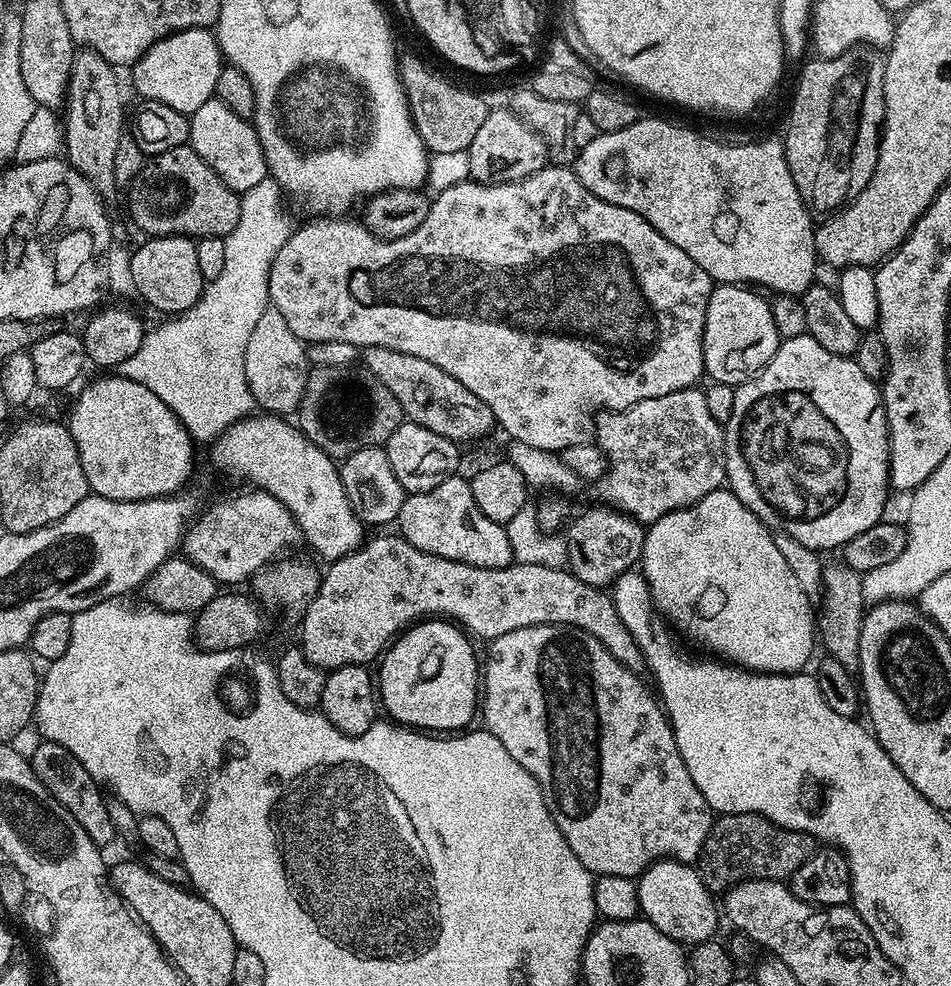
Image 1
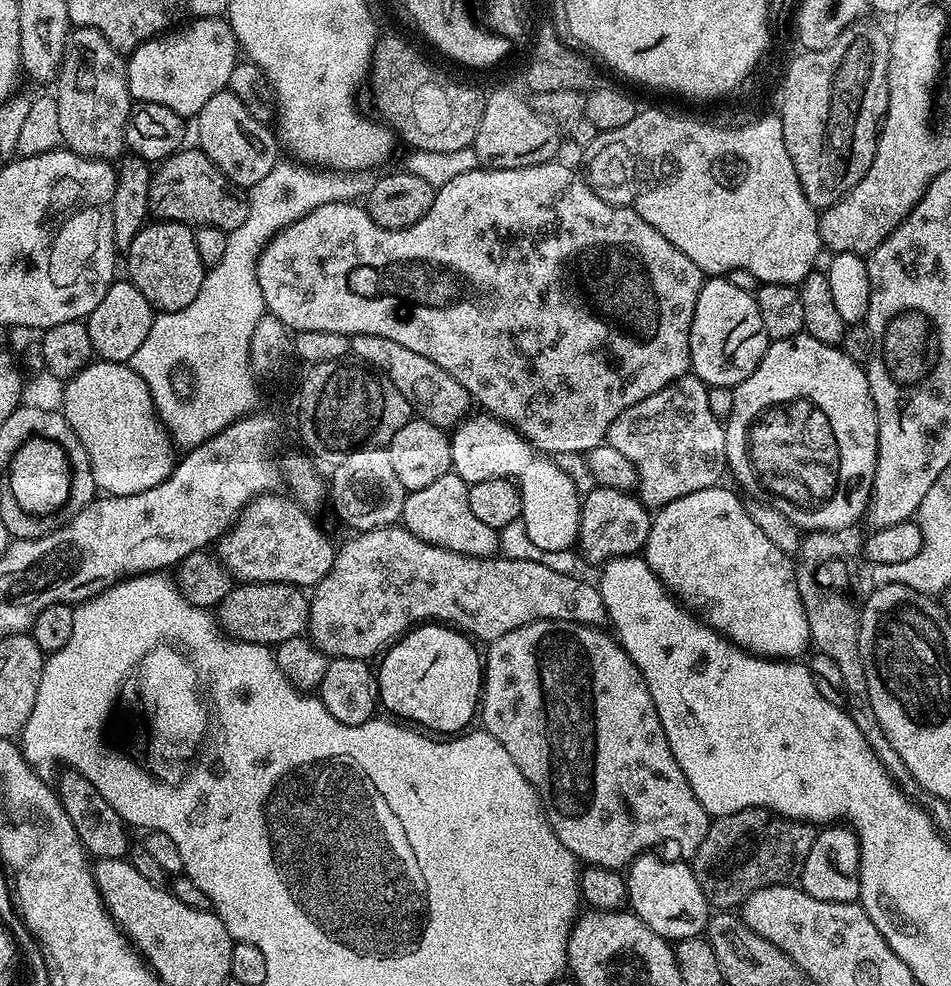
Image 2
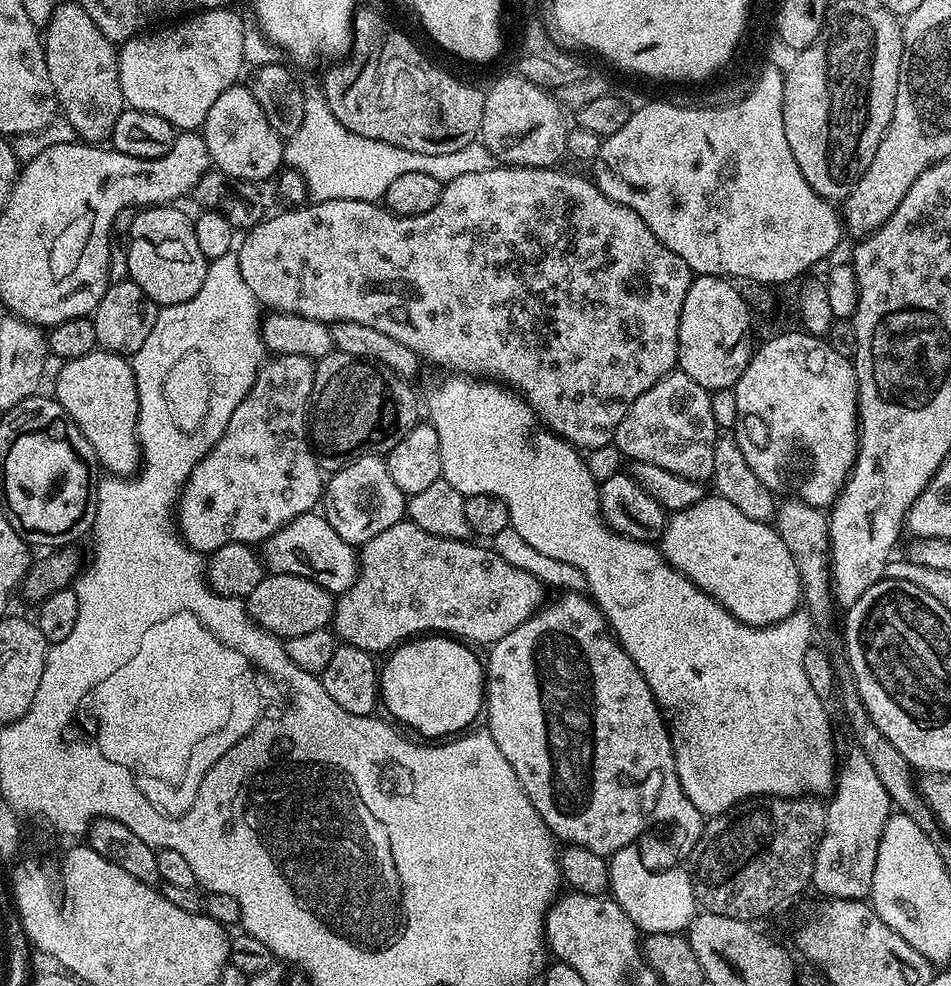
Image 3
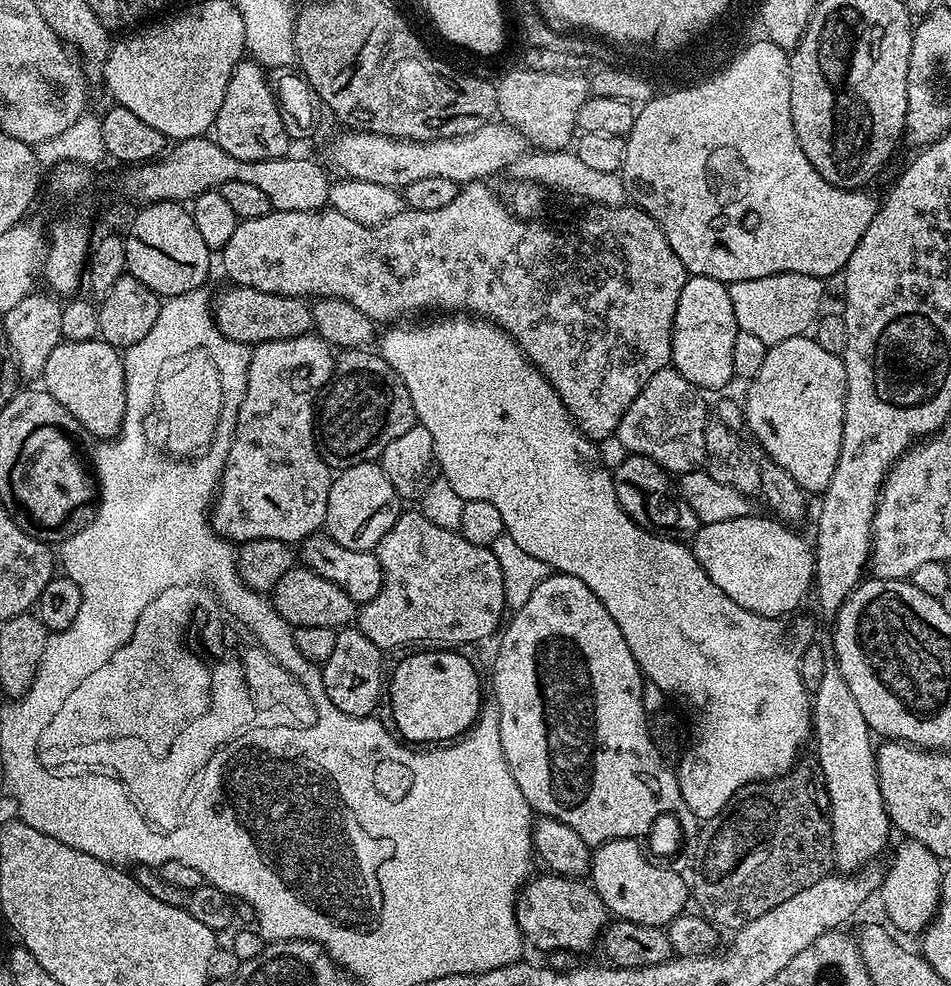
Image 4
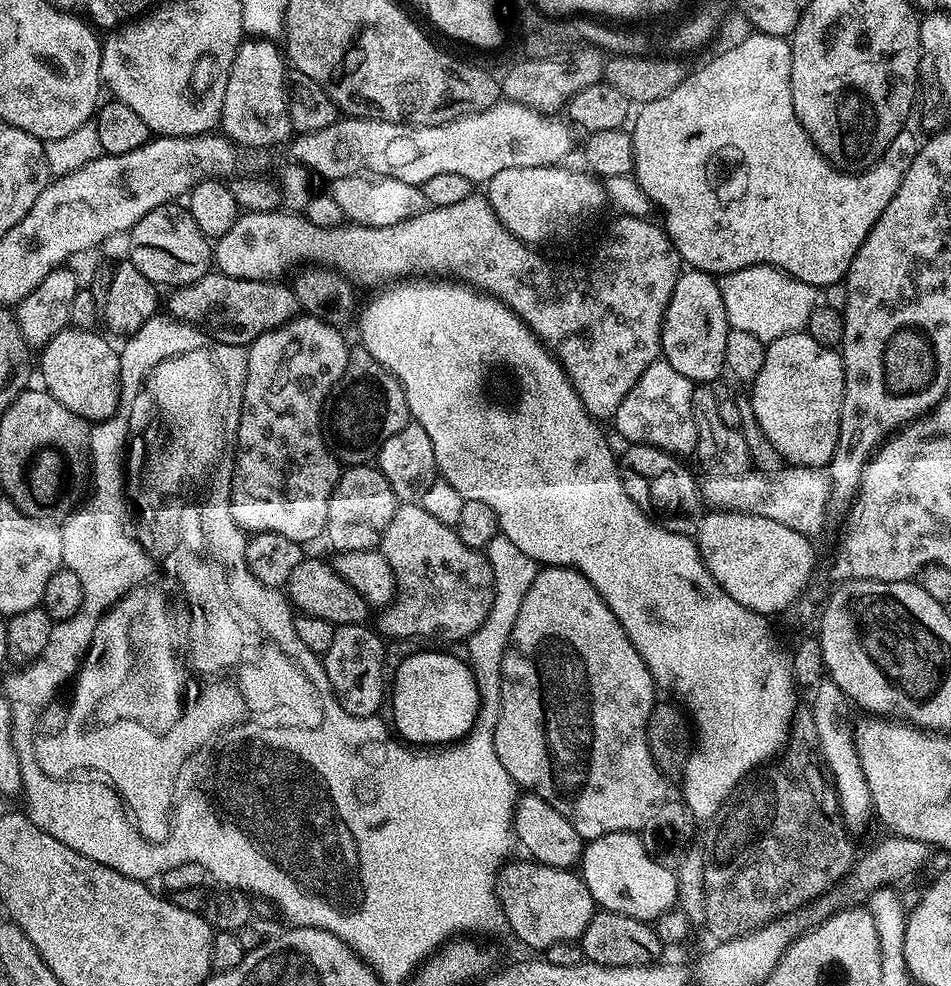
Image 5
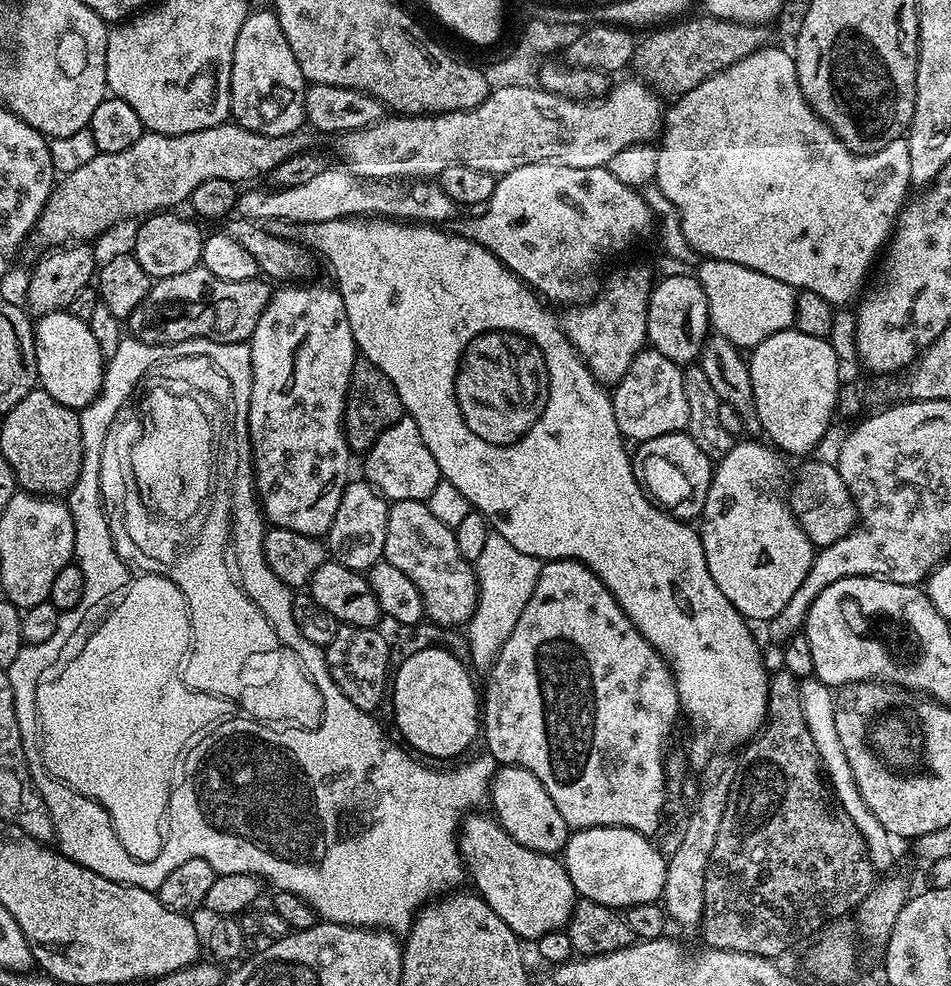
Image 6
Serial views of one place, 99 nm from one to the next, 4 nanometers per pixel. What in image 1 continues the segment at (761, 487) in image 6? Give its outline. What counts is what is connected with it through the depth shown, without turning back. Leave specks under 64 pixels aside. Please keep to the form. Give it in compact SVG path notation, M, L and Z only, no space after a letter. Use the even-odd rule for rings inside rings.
M717 490L706 494L706 498L702 498L696 504L691 504L689 508L674 510L662 518L658 518L653 524L647 525L639 567L642 569L644 581L648 583L652 604L657 613L665 621L670 622L671 627L677 633L685 632L690 639L705 644L712 651L709 653L715 654L725 662L731 662L753 672L791 674L807 669L808 659L812 656L812 647L817 647L818 644L818 624L814 619L813 601L802 590L802 586L798 586L798 578L794 578L794 570L790 570L790 566L786 566L786 558L782 558L778 546L774 546L774 535L768 525L761 522L730 490Z

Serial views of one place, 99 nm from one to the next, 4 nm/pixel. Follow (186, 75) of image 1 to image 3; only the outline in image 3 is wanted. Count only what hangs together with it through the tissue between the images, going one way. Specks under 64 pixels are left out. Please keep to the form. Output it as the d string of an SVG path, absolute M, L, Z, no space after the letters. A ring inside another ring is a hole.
M231 7L206 8L161 27L164 28L161 32L148 30L123 41L118 55L125 105L158 114L158 118L166 118L178 130L199 129L222 90L241 79L240 67L246 64L243 58L246 24L232 11Z

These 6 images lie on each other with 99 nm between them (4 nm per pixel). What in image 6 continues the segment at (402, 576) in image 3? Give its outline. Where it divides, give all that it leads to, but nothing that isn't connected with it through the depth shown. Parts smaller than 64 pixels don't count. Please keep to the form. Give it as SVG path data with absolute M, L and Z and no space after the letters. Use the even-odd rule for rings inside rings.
M398 500L389 507L383 559L390 566L398 566L398 570L418 586L429 621L432 619L444 628L467 625L478 602L476 569L469 560L462 558L455 531L442 526L442 522L430 514L425 501Z

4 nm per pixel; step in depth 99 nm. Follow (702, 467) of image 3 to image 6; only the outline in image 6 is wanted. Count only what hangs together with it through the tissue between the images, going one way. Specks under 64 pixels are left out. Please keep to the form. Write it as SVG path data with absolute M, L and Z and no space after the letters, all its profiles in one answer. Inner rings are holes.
M651 346L636 355L630 370L626 370L623 378L614 385L611 397L614 418L618 418L618 430L632 442L685 431L690 422L690 409L684 389L684 368L666 358L666 354L658 354L658 350Z

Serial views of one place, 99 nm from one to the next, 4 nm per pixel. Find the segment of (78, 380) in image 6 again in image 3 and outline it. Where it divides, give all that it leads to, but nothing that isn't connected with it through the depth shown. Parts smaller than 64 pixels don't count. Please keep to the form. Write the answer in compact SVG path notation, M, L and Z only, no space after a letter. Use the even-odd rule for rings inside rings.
M97 350L82 358L65 360L59 367L54 399L63 406L78 430L82 430L86 442L94 446L101 469L113 476L133 475L139 469L142 457L138 435L138 386L131 363L113 352Z

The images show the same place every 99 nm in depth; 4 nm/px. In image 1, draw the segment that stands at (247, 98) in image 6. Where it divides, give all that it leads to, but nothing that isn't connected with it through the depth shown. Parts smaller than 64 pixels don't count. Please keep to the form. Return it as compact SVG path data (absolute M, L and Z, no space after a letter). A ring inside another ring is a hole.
M211 99L202 102L196 112L191 113L188 122L188 144L196 151L198 158L238 194L258 186L258 182L269 179L268 163L262 150L262 142L251 120L243 120L230 106L221 100Z

